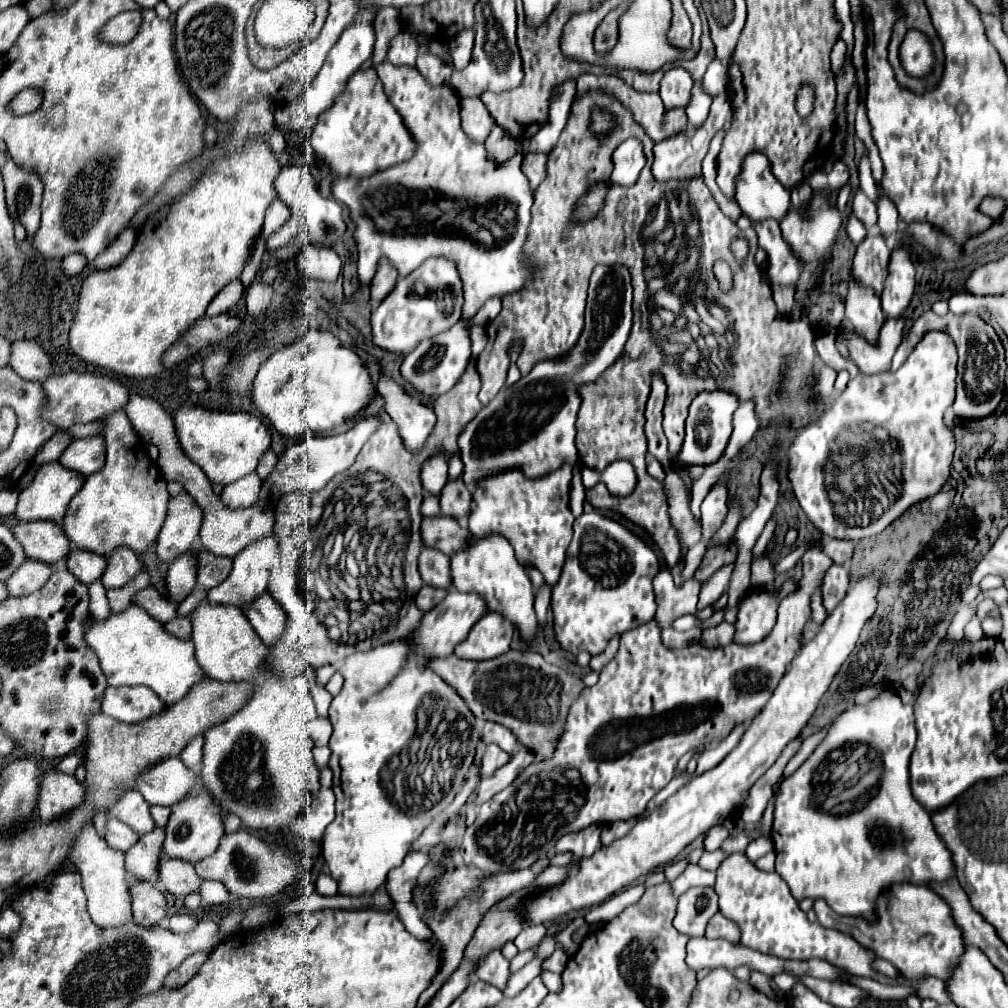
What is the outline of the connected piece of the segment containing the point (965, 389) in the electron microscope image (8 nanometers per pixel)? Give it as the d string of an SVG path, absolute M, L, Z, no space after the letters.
M927 310L917 322L915 326L905 334L901 346L897 348L895 356L893 356L893 364L891 370L899 370L899 366L905 364L905 358L909 352L913 352L913 346L917 346L917 342L925 336L927 330L943 330L949 332L951 338L955 340L957 346L957 354L959 354L959 364L957 364L957 398L953 402L953 410L957 416L961 418L983 418L987 414L991 414L997 404L1003 398L1003 390L1005 390L1005 352L1003 346L999 342L999 336L995 334L995 330L981 320L977 314L963 314L963 316L955 316L955 314L945 314L945 316L937 316L933 310Z

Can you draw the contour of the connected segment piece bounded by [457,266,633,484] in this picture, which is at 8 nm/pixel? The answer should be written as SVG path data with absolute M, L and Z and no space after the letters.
M609 266L599 268L593 272L593 298L587 298L585 308L585 328L577 342L577 346L571 350L569 356L559 360L543 360L533 366L533 370L523 376L517 384L505 386L497 398L493 398L491 404L483 406L483 410L473 418L465 430L459 436L459 452L465 464L463 480L465 484L475 484L485 474L495 474L497 470L507 470L513 466L519 466L527 478L541 478L543 474L549 474L549 470L557 470L563 462L569 462L571 466L577 462L577 448L575 448L575 418L581 404L581 398L577 396L577 386L583 382L593 382L597 376L617 360L617 356L623 350L623 344L631 330L631 278L625 266Z

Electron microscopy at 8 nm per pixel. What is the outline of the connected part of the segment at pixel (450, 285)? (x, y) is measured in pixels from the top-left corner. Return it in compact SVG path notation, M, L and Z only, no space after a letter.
M427 258L409 276L399 278L393 292L373 310L373 342L395 354L409 354L423 338L451 328L463 316L463 282L455 262L447 258Z

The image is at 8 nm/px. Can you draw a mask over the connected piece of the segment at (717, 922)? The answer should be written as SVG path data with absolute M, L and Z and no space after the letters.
M717 912L709 920L705 936L707 938L723 938L723 940L739 940L739 930L729 918L725 918L721 912Z

